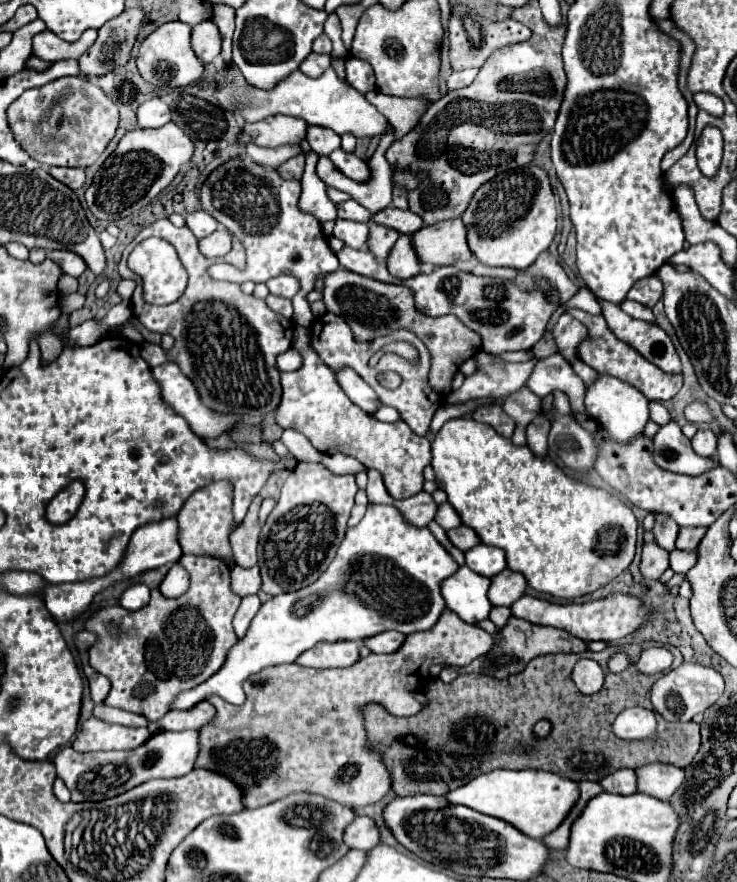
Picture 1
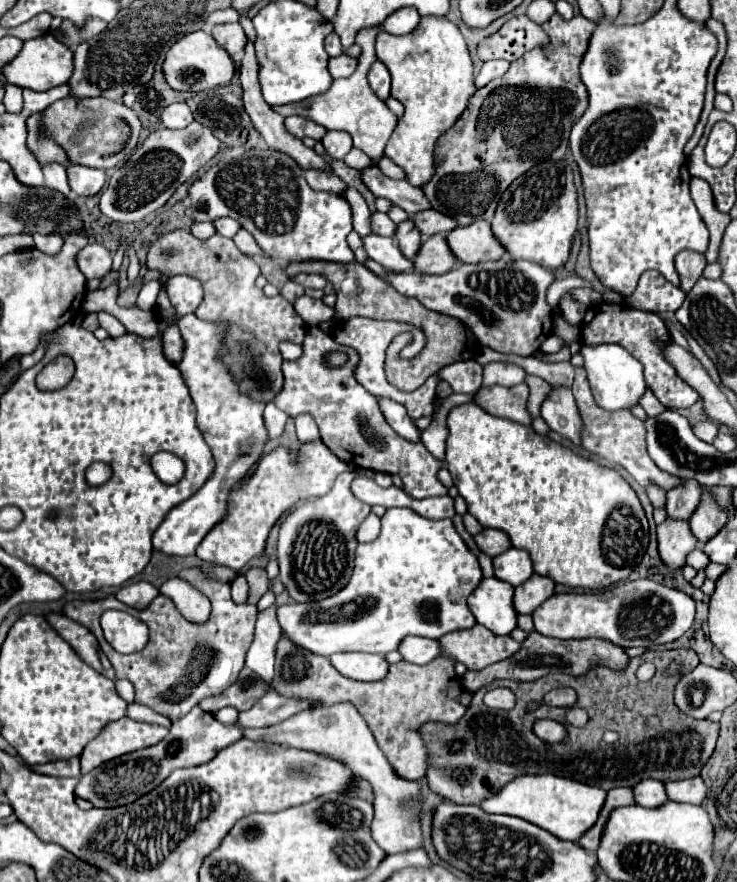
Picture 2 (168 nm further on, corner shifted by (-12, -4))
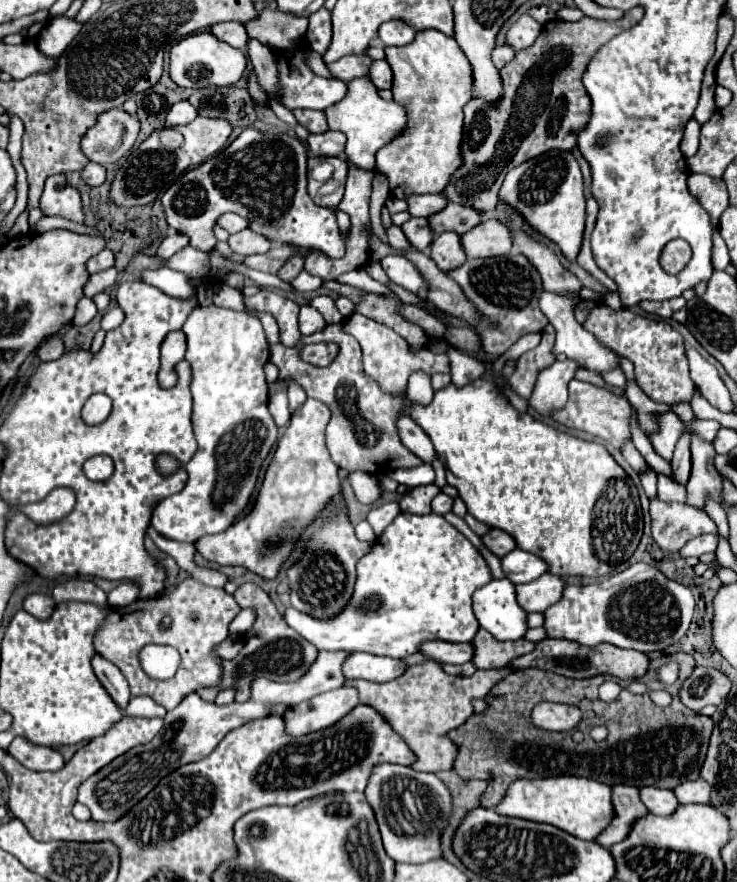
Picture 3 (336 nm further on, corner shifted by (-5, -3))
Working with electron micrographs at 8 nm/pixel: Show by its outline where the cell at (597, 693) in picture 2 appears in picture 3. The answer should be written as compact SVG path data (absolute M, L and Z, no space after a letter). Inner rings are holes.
M674 653L674 655L664 655L660 659L652 659L648 673L644 675L644 683L650 689L664 689L662 683L656 681L654 673L662 663L668 661L678 661L680 663L680 683L674 683L670 687L666 687L666 691L672 695L672 703L668 707L658 707L652 703L650 697L638 697L638 695L630 695L624 687L628 685L628 681L618 679L618 685L622 687L622 693L610 701L604 703L598 699L598 687L608 681L610 677L598 675L598 677L590 677L590 679L568 679L550 671L540 671L540 669L522 669L522 671L512 671L510 675L506 675L502 681L498 681L490 695L484 699L486 701L486 711L482 713L474 713L464 725L460 725L458 729L450 731L448 737L458 745L458 757L454 761L454 771L458 777L462 777L464 781L470 779L486 779L488 787L486 791L480 795L480 807L496 807L498 801L502 799L506 787L510 781L514 779L536 779L536 777L554 777L554 775L580 775L580 777L588 777L606 785L634 785L634 787L664 787L664 789L674 789L676 785L680 785L682 781L694 781L700 777L700 767L704 763L706 757L706 749L708 749L708 741L714 729L714 723L710 717L698 715L690 709L686 709L680 701L678 701L678 689L682 685L682 681L692 673L694 669L694 659L688 653ZM542 701L556 701L556 703L566 703L566 705L576 705L584 715L582 721L578 725L580 731L586 733L586 739L582 743L574 743L572 741L572 733L554 733L554 731L544 731L538 729L536 725L530 725L530 713L534 709L534 705L542 703ZM596 725L606 725L608 727L608 737L600 743L592 741L588 737L590 729ZM500 759L508 759L510 761L510 777L504 775L506 769L502 769L504 765L498 761Z

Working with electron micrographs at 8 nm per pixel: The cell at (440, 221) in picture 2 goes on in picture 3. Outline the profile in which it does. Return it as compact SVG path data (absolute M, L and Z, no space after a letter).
M446 205L442 211L428 217L430 229L440 235L444 231L454 231L458 235L466 233L470 227L480 223L480 213L474 213L474 209L466 205Z

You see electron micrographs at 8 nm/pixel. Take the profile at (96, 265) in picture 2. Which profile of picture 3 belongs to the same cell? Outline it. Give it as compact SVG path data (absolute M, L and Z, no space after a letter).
M102 249L98 255L94 255L92 259L88 259L86 269L88 269L88 273L92 275L92 273L104 271L104 269L108 269L108 267L112 267L112 265L114 265L114 253L112 253L110 249Z

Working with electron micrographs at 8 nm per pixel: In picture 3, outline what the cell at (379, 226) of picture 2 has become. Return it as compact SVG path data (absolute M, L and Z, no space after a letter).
M390 225L386 229L386 235L388 235L388 243L394 249L410 249L410 245L408 245L408 241L406 241L406 237L404 237L404 233L402 233L402 229L398 225Z

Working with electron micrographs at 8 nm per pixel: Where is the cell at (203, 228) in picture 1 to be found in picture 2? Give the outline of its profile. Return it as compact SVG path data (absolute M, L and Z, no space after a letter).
M219 218L213 224L217 228L217 234L227 236L227 238L233 238L237 234L237 230L241 228L241 224L237 220L233 220L233 218Z

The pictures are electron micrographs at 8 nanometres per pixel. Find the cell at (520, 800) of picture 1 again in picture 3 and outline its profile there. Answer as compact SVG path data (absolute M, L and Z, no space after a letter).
M586 777L516 779L510 783L506 795L494 809L506 817L520 817L536 823L554 825L578 839L594 839L614 817L610 805L610 787Z

